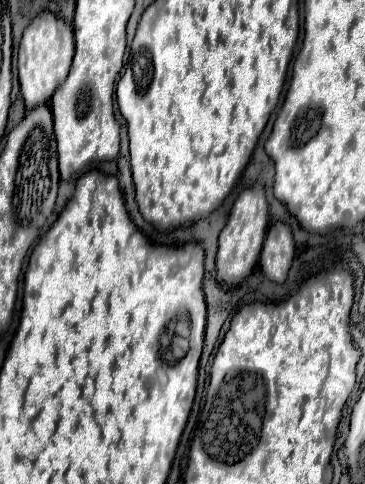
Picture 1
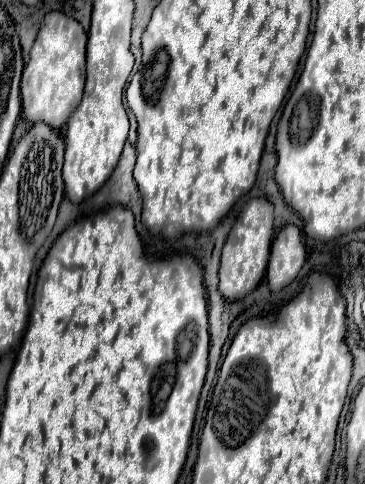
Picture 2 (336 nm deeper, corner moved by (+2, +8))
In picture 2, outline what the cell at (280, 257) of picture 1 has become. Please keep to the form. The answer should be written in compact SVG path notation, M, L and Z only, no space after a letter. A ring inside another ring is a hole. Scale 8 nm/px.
M294 224L284 226L272 242L270 262L266 270L266 280L272 292L286 288L300 272L306 260L306 248L300 238L300 230Z

